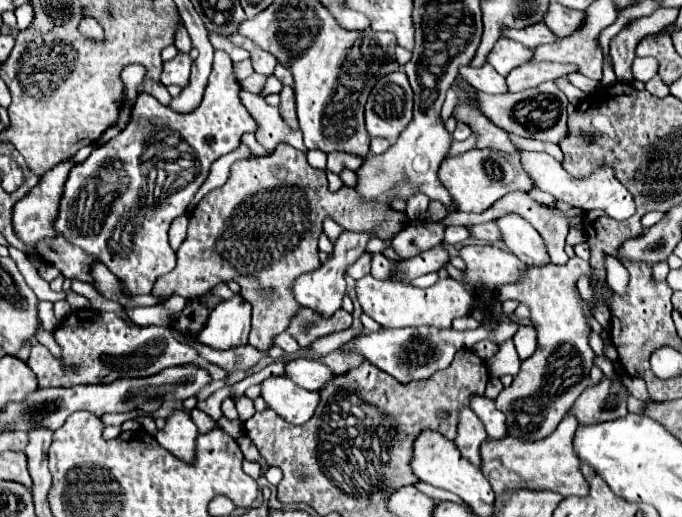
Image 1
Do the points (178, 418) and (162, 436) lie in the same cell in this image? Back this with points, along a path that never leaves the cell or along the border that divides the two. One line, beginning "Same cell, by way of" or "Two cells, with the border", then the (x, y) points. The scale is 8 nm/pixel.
Same cell, by way of (173, 428)

